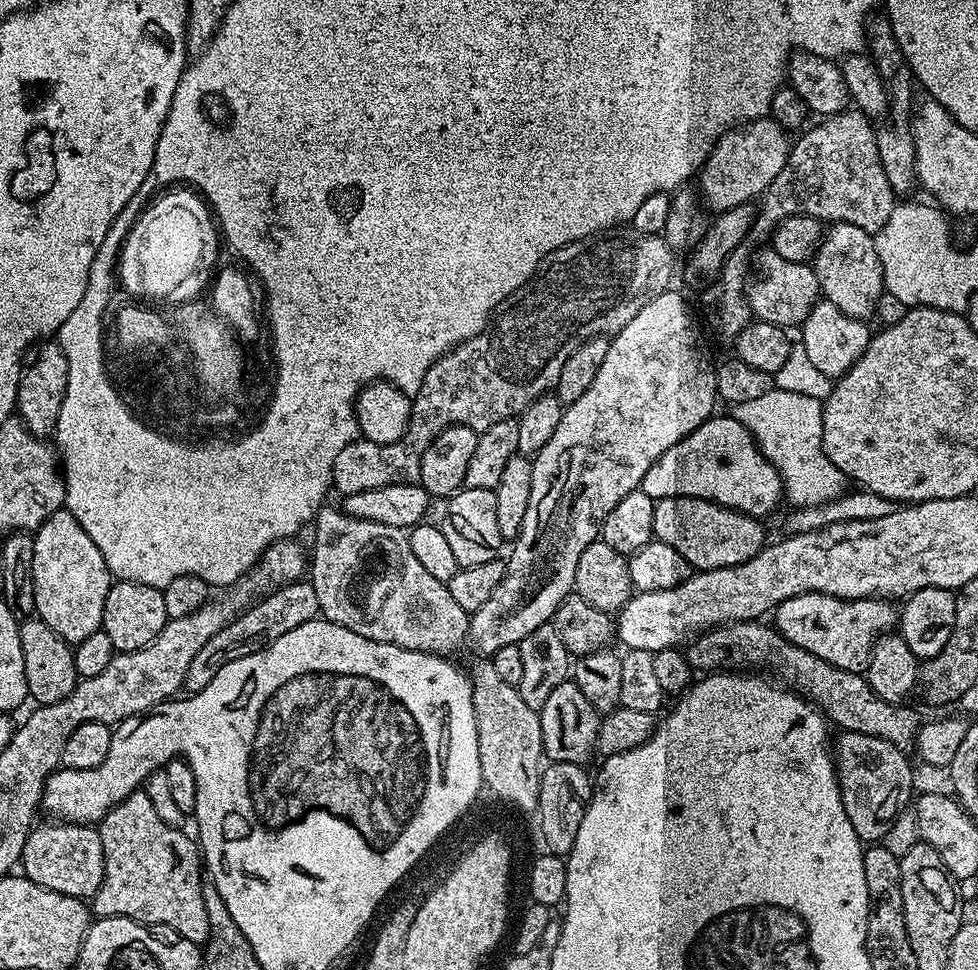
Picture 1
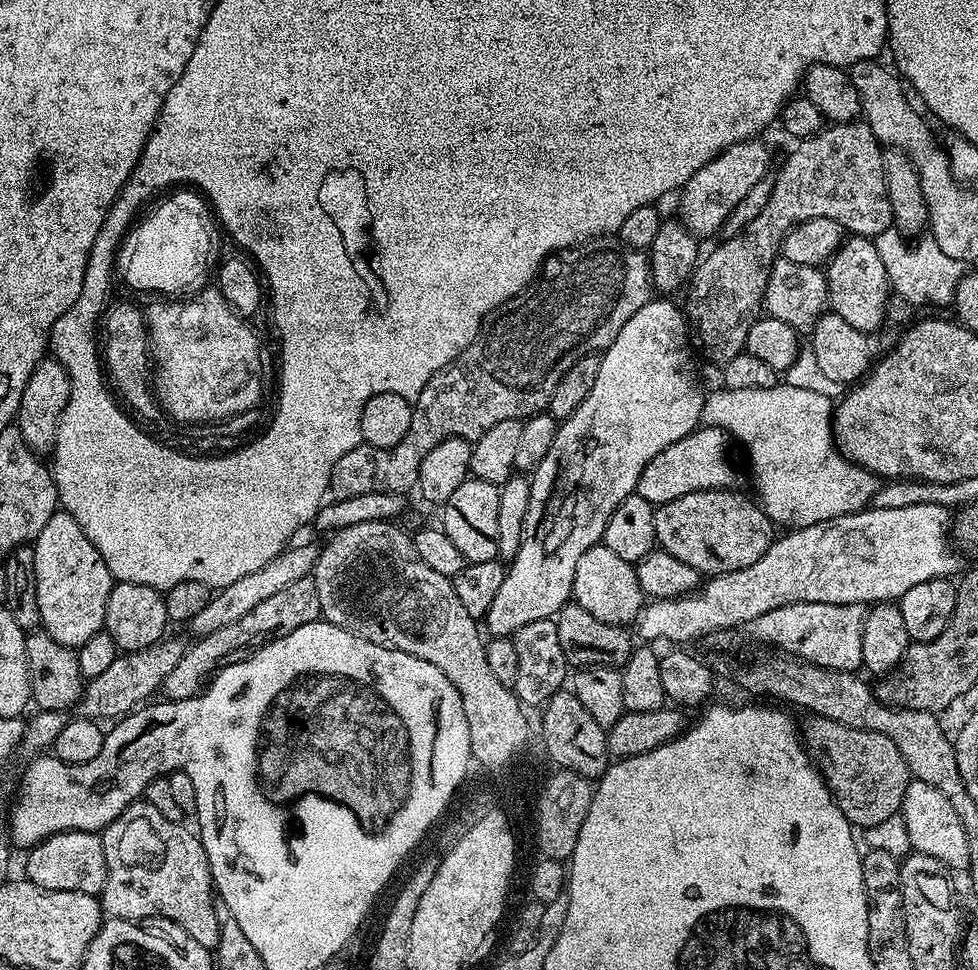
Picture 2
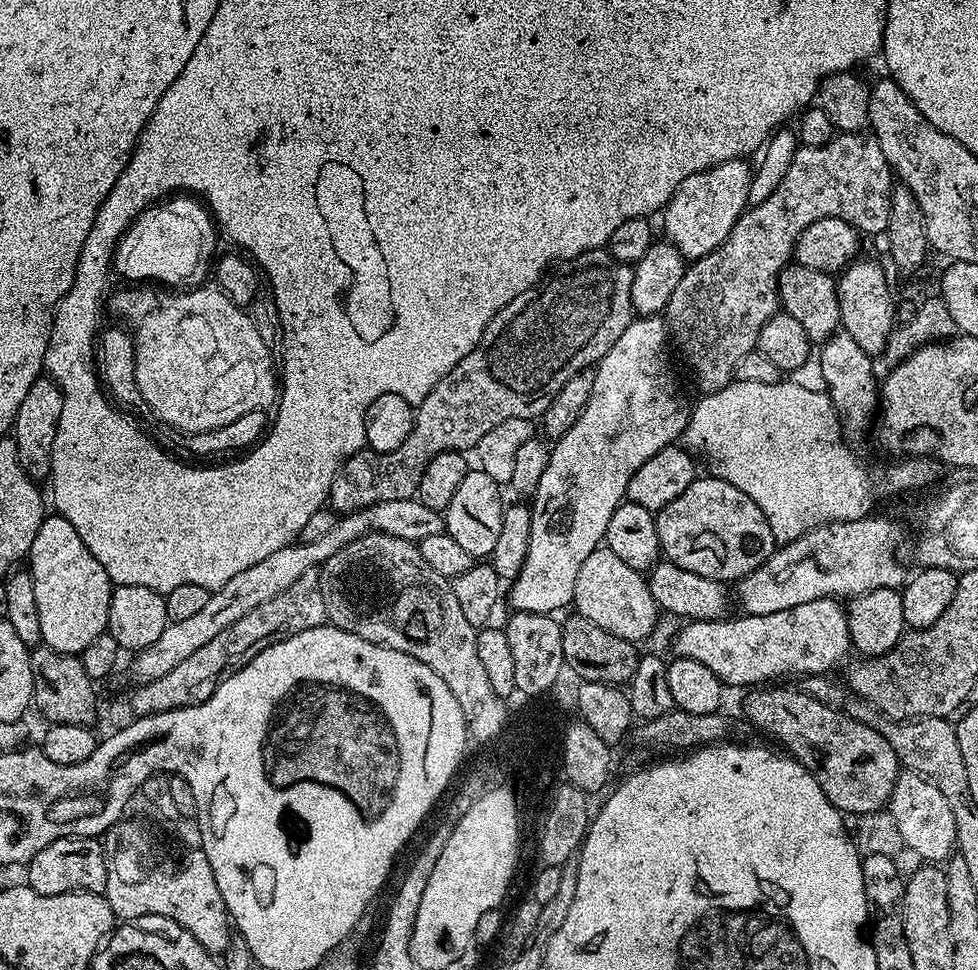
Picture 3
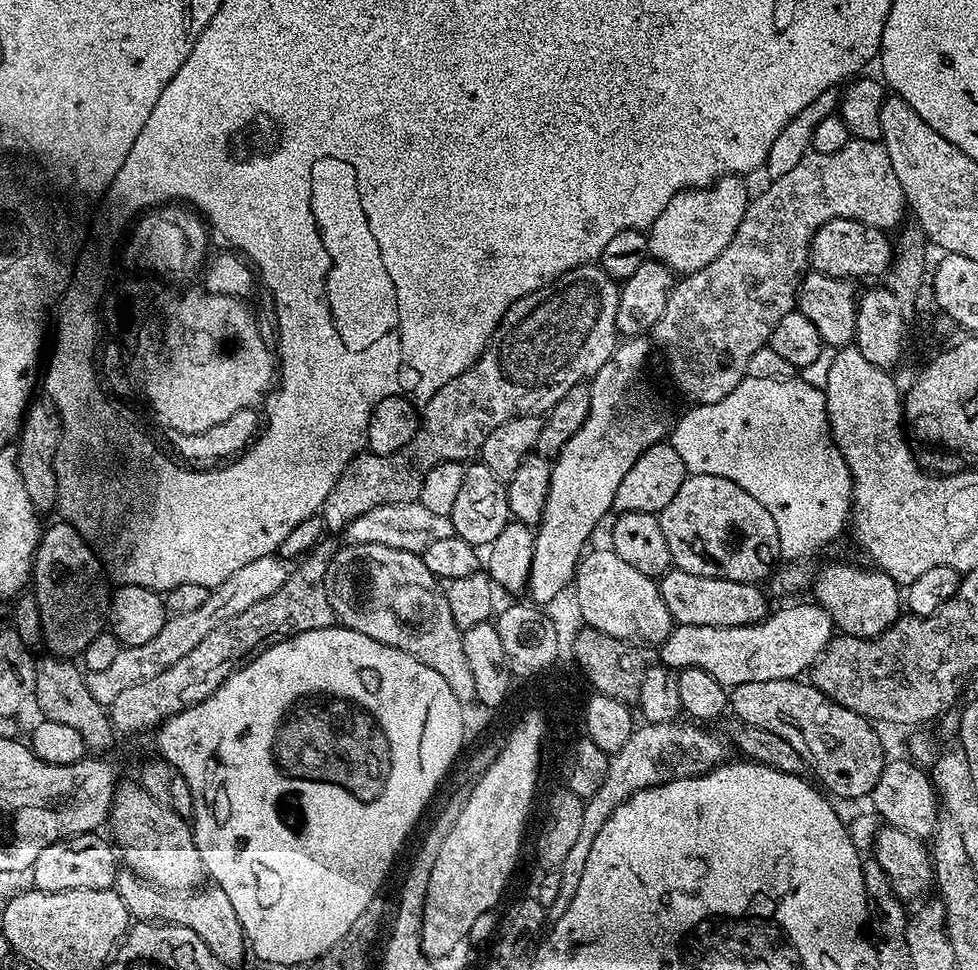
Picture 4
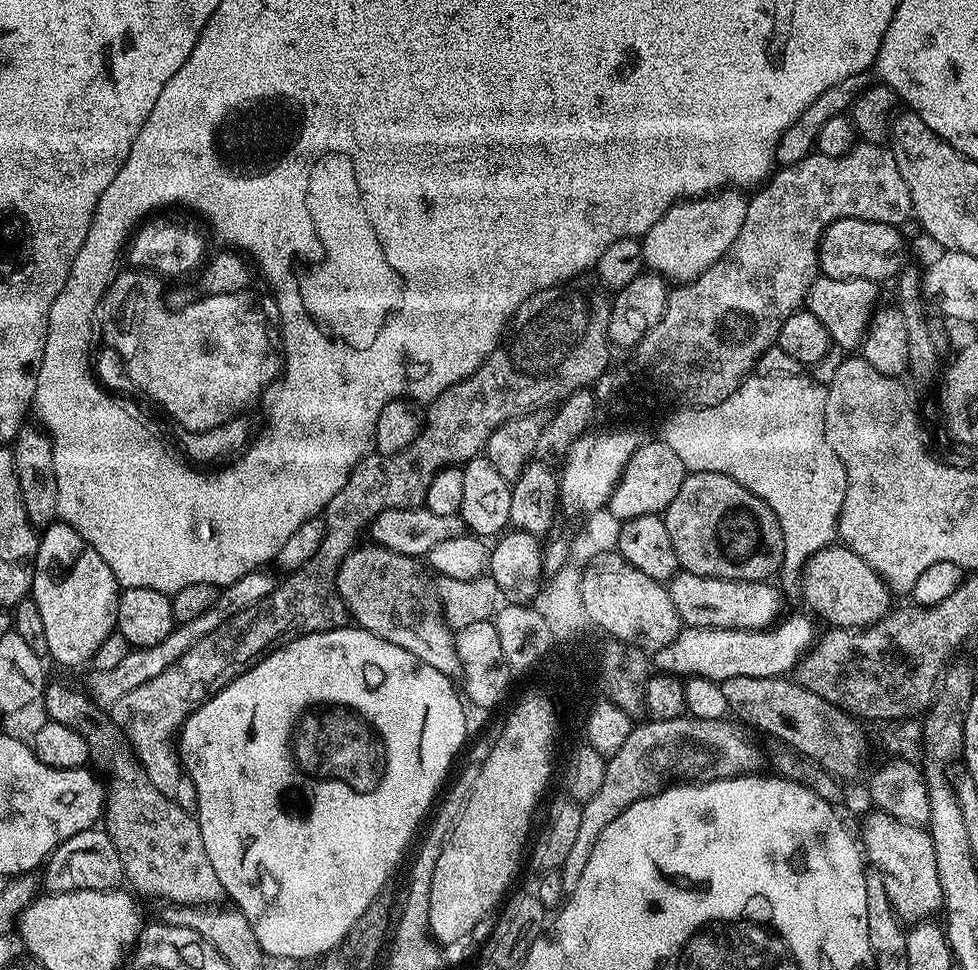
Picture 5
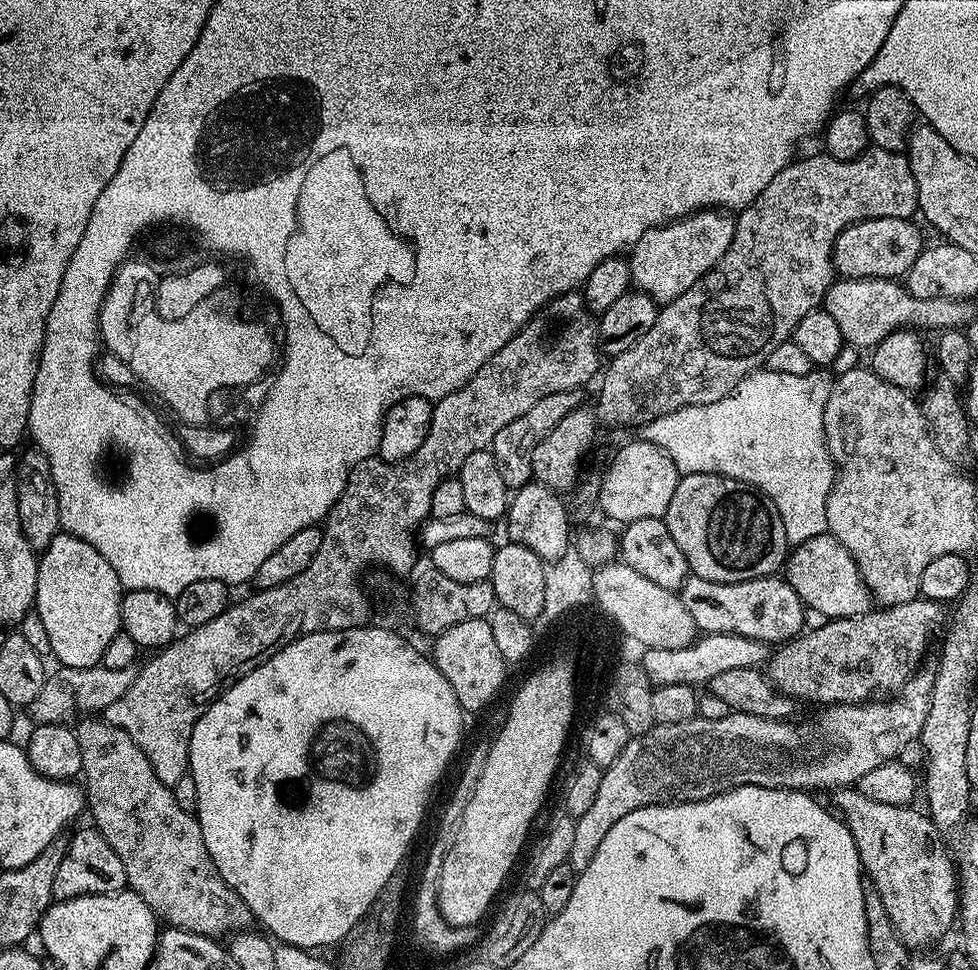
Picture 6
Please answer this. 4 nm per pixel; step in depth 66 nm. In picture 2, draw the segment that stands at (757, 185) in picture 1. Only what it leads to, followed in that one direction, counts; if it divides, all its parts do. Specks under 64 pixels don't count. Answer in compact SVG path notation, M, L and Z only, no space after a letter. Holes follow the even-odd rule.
M753 138L730 146L710 162L706 162L706 166L702 166L702 170L695 172L683 188L679 189L679 215L695 236L704 238L719 233L726 218L730 218L734 206L738 206L738 202L742 202L742 198L746 198L746 194L754 187L754 182L758 182L769 171L768 148L762 141L763 139Z

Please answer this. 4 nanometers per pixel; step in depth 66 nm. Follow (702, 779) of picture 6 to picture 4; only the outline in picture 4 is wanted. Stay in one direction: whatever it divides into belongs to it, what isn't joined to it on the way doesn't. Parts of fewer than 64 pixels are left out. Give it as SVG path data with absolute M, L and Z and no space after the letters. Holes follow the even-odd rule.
M673 722L670 724L641 723L633 727L628 741L622 750L611 753L608 758L606 782L598 786L598 794L584 801L582 810L582 830L578 834L578 842L566 854L566 862L558 869L560 885L558 898L553 904L547 905L546 916L555 922L570 910L570 898L578 890L578 882L582 882L582 870L586 866L586 858L590 858L590 846L594 838L598 838L598 830L606 826L610 814L622 806L635 794L671 780L685 780L691 776L705 776L729 759L730 745L719 731L711 732L711 727L701 726L696 722ZM688 723L688 724L684 724Z

